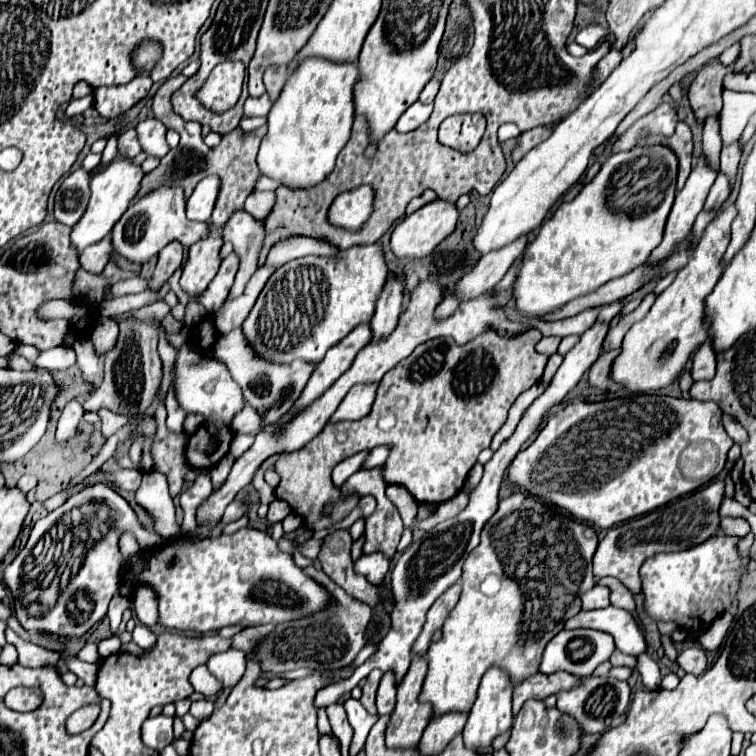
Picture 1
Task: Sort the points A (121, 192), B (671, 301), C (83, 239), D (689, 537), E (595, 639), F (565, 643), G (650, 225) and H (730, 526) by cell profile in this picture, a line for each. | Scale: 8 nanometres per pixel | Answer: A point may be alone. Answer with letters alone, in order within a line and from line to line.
A C
B
D
E F
G
H

